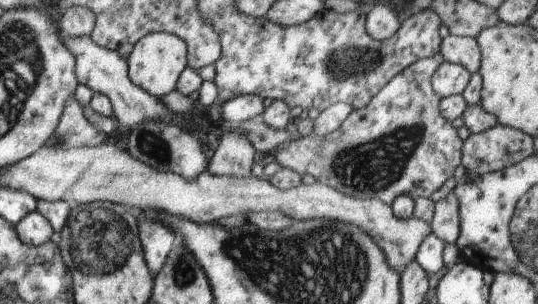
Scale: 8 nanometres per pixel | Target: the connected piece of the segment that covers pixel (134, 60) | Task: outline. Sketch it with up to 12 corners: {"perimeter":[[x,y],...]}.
{"perimeter":[[152,32],[127,57],[130,81],[152,97],[177,89],[186,44]]}

